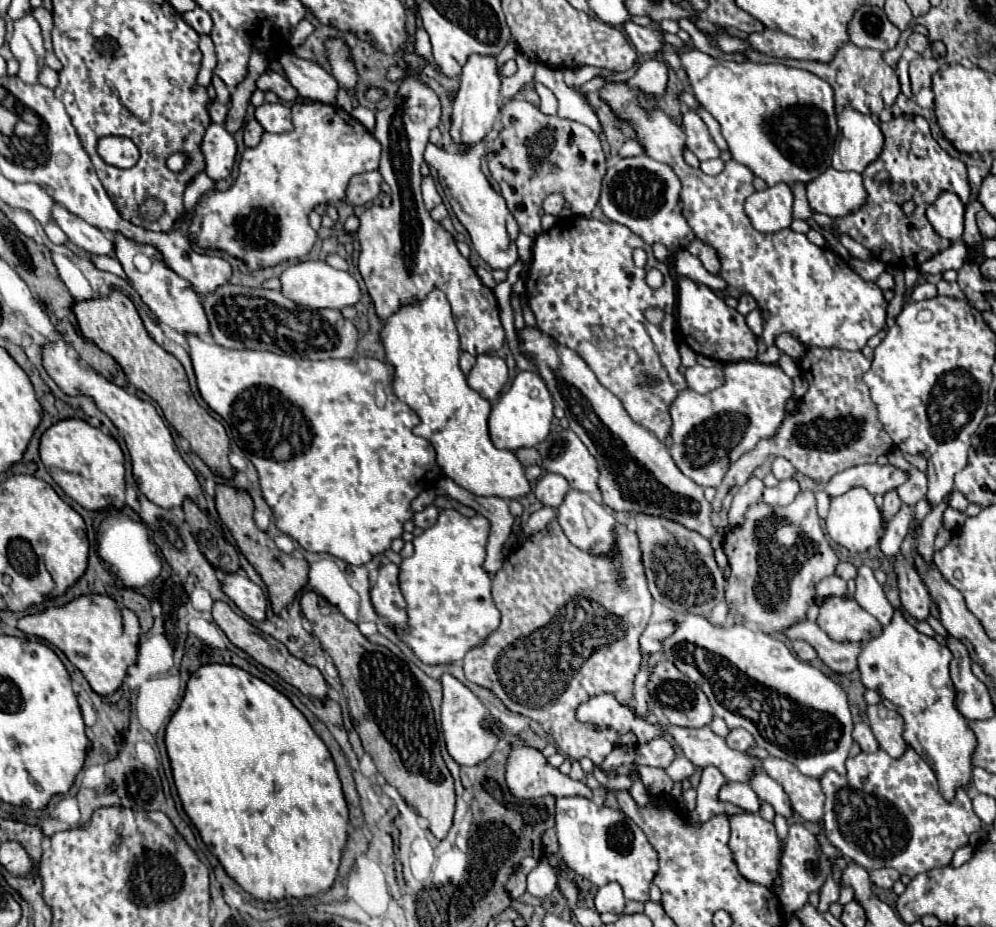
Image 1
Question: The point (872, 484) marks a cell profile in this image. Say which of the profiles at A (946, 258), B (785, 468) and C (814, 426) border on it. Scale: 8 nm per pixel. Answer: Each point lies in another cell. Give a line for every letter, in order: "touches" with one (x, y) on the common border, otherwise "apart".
A: apart
B: apart
C: touches (830, 477)

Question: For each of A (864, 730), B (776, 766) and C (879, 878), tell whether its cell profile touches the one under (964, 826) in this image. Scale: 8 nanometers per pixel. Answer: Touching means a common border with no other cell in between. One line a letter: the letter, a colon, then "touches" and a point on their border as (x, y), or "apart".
A: touches (870, 752)
B: touches (824, 800)
C: touches (887, 867)

